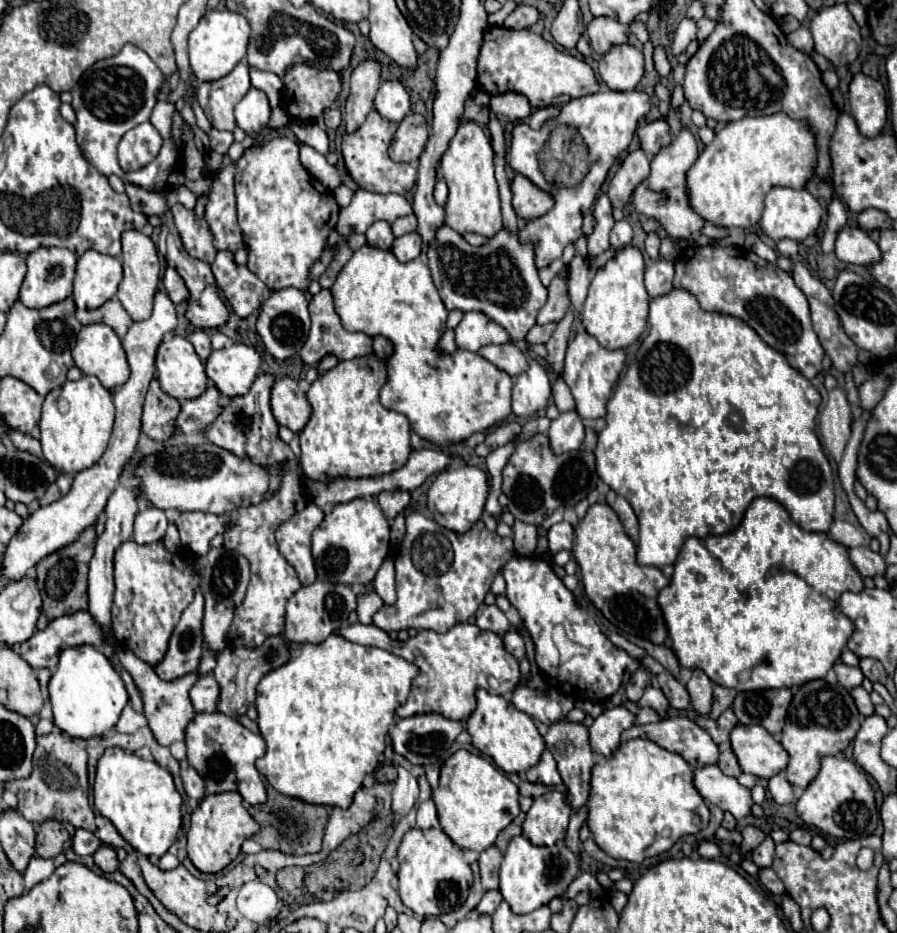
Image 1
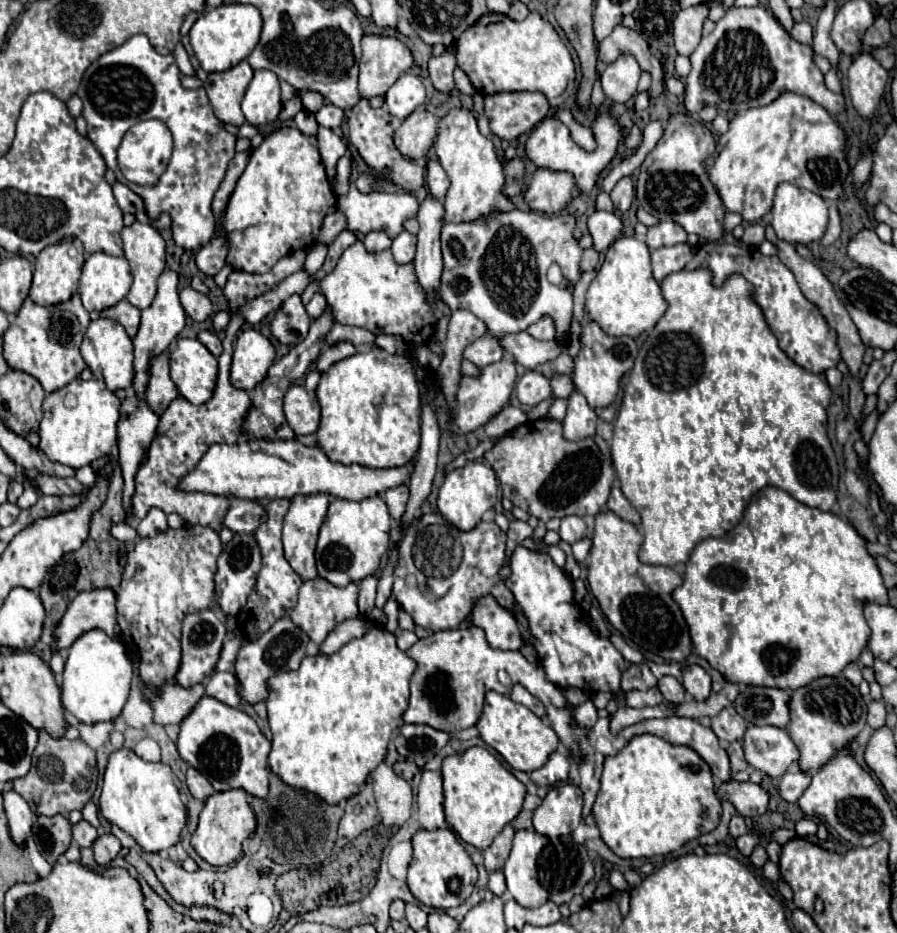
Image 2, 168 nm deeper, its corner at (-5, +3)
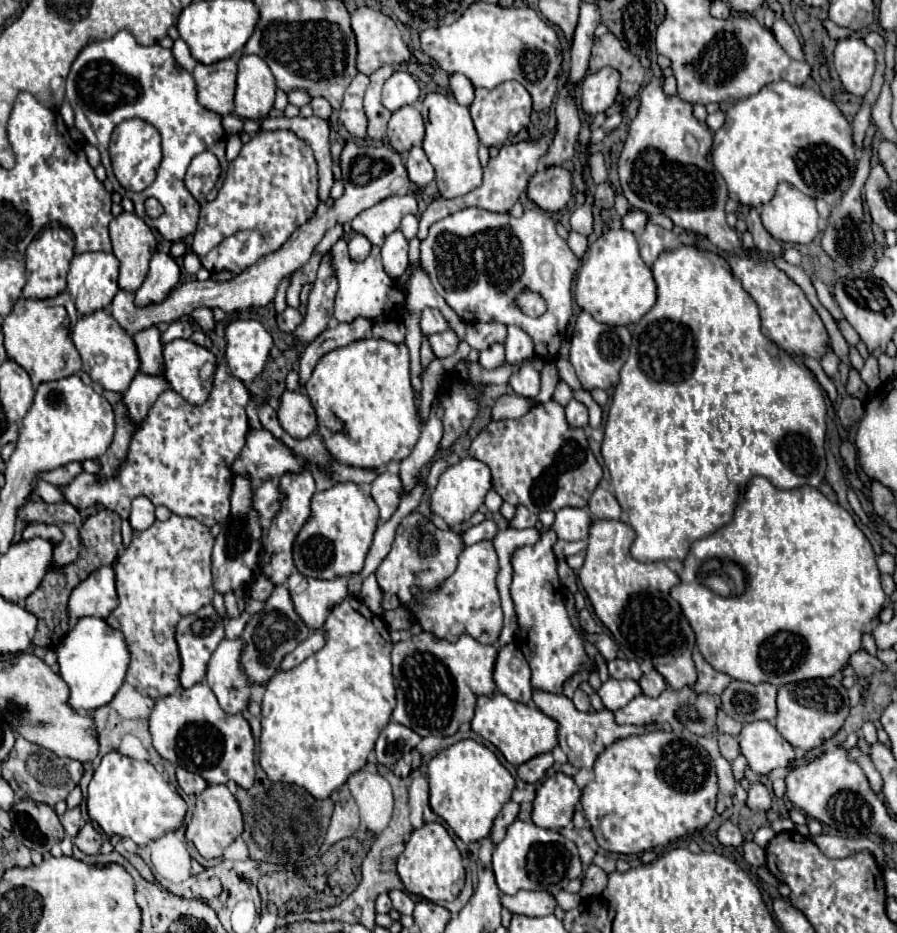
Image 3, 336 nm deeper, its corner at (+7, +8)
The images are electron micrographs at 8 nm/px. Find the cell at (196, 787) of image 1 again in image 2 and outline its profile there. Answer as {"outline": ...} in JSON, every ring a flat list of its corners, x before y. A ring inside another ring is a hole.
{"outline":[[188,768,188,774,186,774,186,784,188,784,188,790,190,794,196,798,196,800,206,800,208,796,212,796,216,790,212,788,212,784,196,770,196,768]]}

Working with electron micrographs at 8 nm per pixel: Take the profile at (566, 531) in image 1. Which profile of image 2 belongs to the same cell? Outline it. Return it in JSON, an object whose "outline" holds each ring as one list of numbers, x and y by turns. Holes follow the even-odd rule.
{"outline":[[566,516,566,518,562,518,560,530,558,530,560,538,564,542,568,542,568,544,574,544,574,542,582,540,586,536,586,532,588,532,588,526,586,526,584,518,580,518,580,516]]}

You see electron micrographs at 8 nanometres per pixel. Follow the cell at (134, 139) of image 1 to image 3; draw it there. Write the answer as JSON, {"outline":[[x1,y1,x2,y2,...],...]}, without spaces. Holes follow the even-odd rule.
{"outline":[[128,119,122,121,114,133,112,133,112,141,110,141,110,161,112,161,112,169,116,179,120,181,120,185,128,191,134,191,134,181,154,181,156,177,156,169,162,161,162,149,160,149,160,133,154,125,142,121,142,119]]}

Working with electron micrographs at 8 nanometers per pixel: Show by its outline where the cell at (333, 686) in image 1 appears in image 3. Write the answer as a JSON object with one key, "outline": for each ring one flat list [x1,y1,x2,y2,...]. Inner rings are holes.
{"outline":[[346,597,328,615,324,627,326,645,310,655,294,669,278,671,266,685,262,701,262,737,260,737,260,765,272,781,294,783,316,799,328,799,332,791,346,783,346,779,362,769,374,749,376,737,388,725,392,709,396,707,390,651,392,641,386,623,356,597]]}

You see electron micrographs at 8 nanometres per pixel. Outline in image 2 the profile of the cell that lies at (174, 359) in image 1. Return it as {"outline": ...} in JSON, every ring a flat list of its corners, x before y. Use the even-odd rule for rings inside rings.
{"outline":[[180,338,176,342,176,348,170,350,170,376,172,376,172,382,176,384,178,392,186,400,190,400,192,404,206,404,212,398,212,392,214,392,214,386,216,386,218,360,198,340]]}

